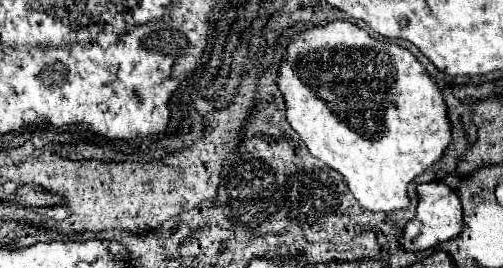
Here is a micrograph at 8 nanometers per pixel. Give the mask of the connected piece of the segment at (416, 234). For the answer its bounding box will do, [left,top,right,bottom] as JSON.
[398,181,462,251]

